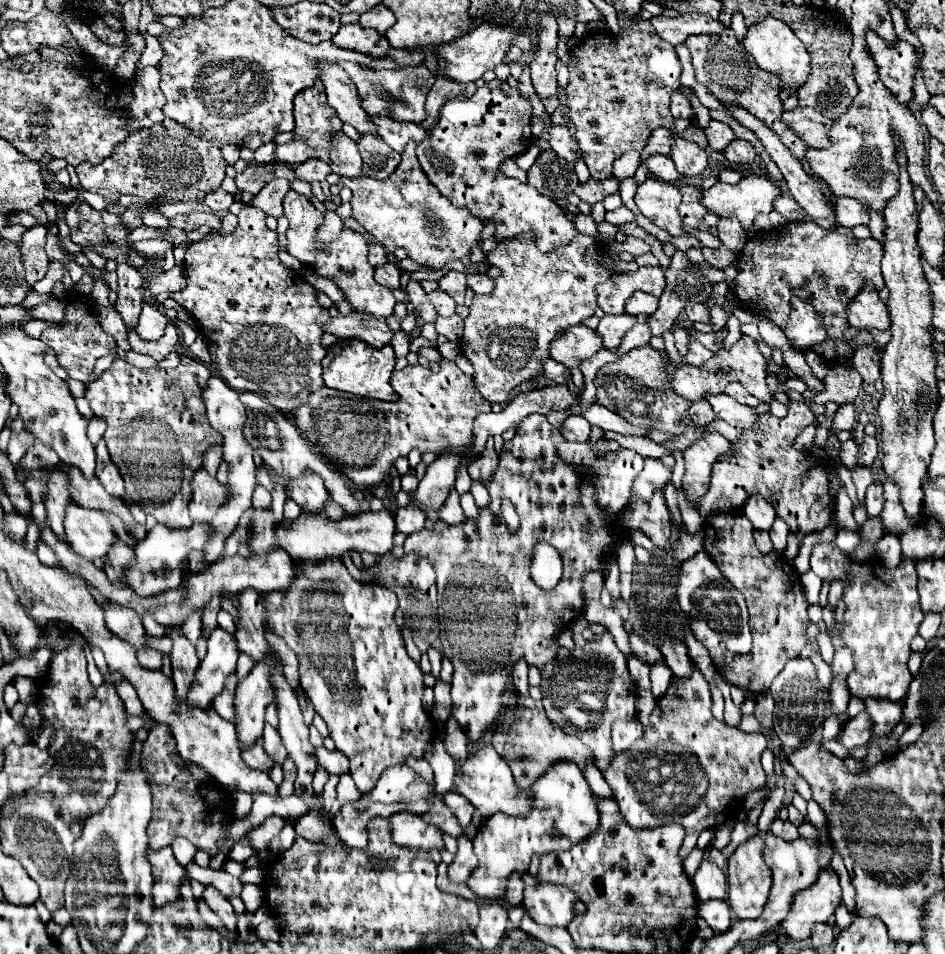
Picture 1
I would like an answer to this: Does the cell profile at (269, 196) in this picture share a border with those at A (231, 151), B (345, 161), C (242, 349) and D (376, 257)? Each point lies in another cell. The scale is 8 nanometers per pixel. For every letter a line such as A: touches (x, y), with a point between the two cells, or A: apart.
A: apart
B: apart
C: touches (259, 208)
D: apart

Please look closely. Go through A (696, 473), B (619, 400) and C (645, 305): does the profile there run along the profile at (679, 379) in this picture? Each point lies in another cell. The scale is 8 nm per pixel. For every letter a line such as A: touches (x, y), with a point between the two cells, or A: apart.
A: apart
B: touches (675, 391)
C: apart

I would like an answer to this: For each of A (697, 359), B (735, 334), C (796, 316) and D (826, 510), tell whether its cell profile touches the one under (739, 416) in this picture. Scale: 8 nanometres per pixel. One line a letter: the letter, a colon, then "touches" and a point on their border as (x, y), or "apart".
A: apart
B: apart
C: apart
D: touches (754, 428)

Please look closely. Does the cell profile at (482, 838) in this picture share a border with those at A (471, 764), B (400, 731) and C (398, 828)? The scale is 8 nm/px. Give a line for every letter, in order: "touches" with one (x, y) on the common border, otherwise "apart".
A: touches (514, 815)
B: apart
C: apart

